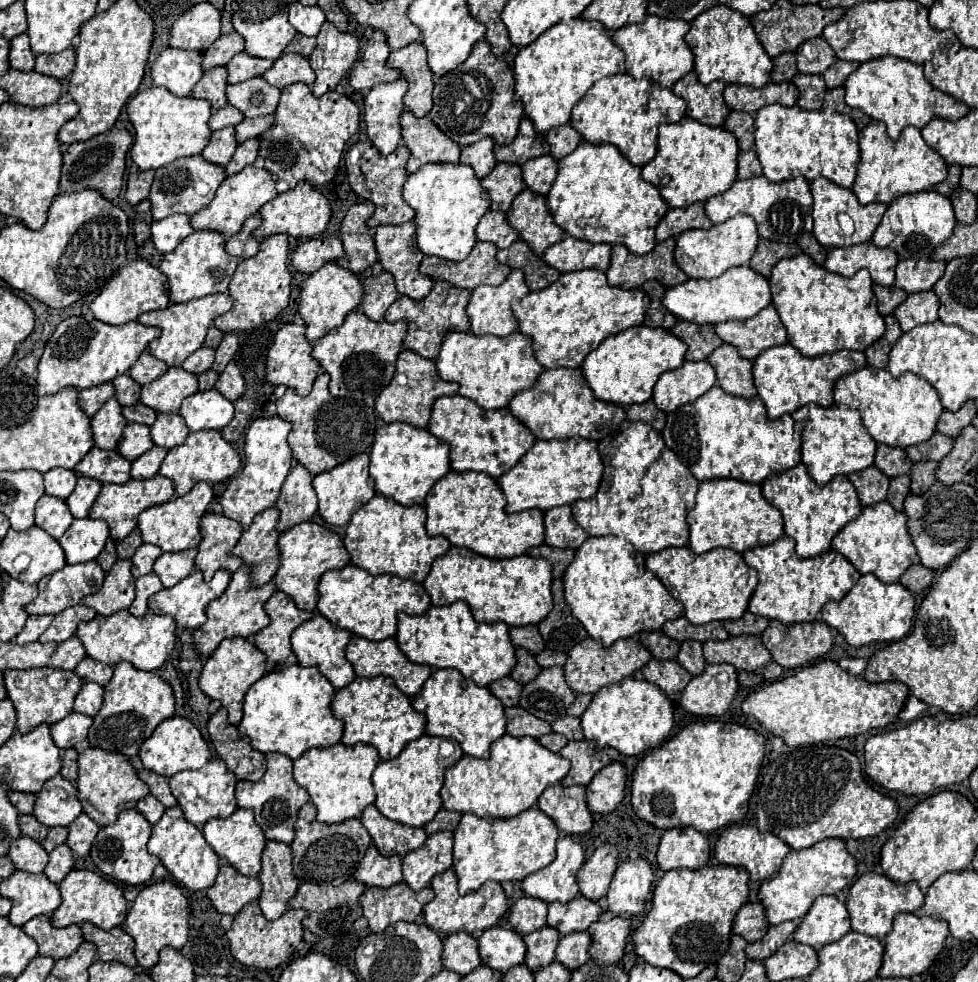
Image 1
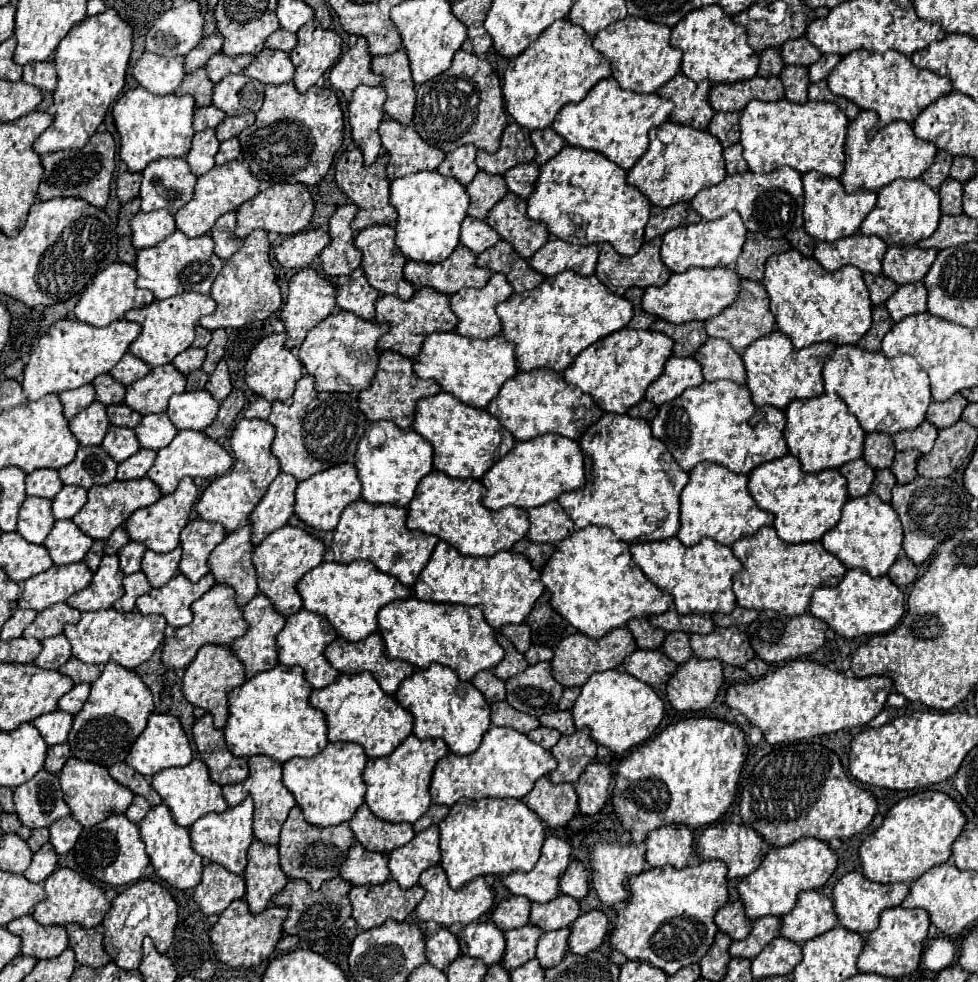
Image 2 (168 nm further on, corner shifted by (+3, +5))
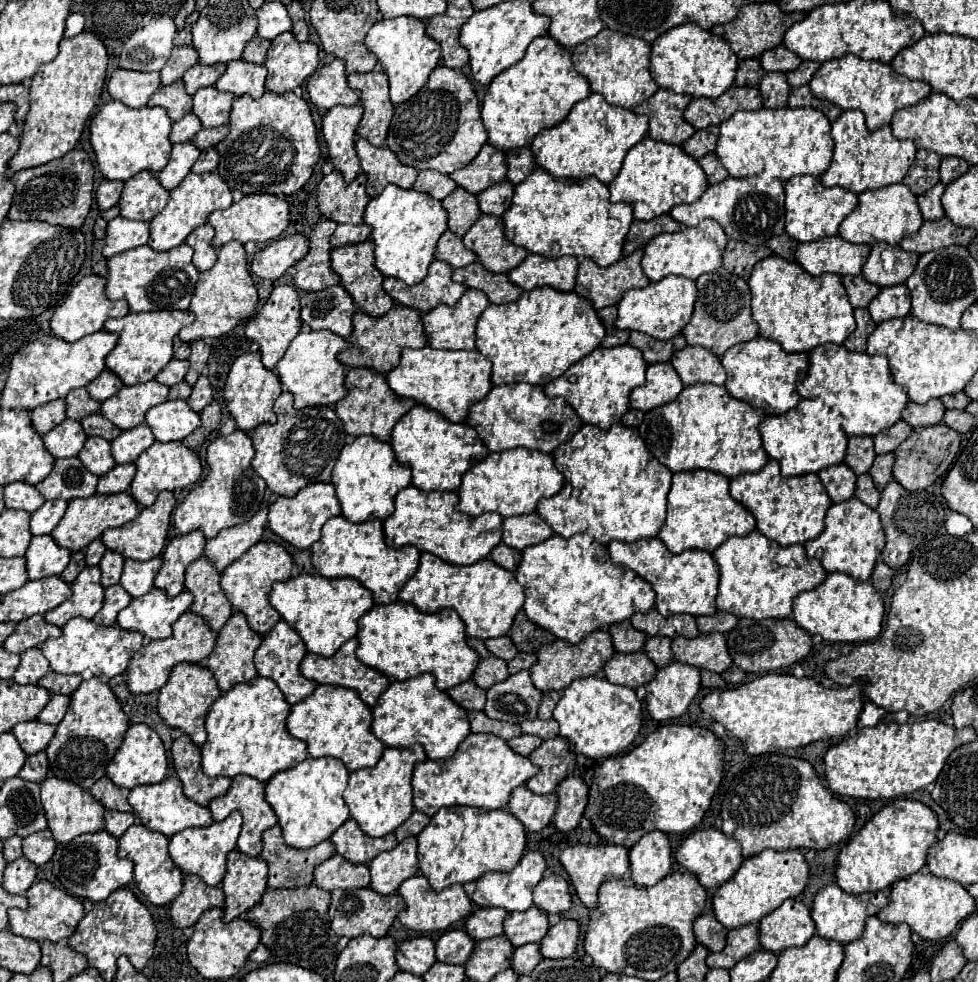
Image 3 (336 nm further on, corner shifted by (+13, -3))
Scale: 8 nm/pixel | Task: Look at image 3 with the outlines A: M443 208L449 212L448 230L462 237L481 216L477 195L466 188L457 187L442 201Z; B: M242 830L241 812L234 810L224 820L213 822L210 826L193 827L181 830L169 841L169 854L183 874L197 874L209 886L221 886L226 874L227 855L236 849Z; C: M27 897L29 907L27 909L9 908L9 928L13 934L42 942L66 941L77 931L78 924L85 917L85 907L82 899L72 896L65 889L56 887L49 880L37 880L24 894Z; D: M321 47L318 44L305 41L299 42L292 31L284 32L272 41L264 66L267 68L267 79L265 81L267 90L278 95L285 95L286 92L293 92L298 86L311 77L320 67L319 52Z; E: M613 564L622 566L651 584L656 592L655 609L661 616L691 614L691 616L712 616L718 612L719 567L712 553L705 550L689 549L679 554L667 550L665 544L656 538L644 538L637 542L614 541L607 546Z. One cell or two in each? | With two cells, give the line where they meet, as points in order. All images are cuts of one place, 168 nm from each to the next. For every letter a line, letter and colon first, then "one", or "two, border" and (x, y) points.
A: one
B: one
C: one
D: one
E: one

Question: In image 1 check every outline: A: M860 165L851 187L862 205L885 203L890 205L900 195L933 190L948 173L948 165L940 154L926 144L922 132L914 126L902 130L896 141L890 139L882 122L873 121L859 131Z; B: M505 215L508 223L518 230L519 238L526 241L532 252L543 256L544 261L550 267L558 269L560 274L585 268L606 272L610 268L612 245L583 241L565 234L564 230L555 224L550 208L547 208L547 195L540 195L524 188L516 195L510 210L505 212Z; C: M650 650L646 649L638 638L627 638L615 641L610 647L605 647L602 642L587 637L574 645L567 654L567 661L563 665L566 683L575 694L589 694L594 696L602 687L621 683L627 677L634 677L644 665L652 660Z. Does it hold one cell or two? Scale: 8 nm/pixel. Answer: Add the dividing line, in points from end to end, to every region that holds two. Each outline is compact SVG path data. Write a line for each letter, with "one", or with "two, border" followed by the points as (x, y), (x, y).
A: one
B: two, border (565, 234), (559, 241), (552, 244), (543, 255)
C: one

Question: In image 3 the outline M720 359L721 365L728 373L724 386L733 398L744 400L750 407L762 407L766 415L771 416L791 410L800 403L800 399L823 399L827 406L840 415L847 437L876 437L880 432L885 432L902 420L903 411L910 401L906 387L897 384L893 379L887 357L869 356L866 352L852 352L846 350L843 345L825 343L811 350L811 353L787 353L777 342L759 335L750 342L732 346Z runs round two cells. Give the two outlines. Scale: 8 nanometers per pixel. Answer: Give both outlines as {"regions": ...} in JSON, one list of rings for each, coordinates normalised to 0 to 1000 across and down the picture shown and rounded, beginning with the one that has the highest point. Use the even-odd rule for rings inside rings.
{"regions":[[[[776,341],[767,348],[748,352],[738,363],[737,372],[744,380],[740,391],[745,401],[767,414],[779,414],[783,423],[796,423],[818,410],[817,392],[827,380],[827,359],[805,359],[799,351]]],[[[839,350],[827,359],[827,380],[817,392],[818,406],[842,406],[846,413],[860,425],[861,435],[869,444],[896,445],[913,432],[922,428],[923,419],[929,411],[926,394],[917,391],[911,382],[909,366],[903,362],[889,363],[885,358],[871,358],[862,351]]]]}

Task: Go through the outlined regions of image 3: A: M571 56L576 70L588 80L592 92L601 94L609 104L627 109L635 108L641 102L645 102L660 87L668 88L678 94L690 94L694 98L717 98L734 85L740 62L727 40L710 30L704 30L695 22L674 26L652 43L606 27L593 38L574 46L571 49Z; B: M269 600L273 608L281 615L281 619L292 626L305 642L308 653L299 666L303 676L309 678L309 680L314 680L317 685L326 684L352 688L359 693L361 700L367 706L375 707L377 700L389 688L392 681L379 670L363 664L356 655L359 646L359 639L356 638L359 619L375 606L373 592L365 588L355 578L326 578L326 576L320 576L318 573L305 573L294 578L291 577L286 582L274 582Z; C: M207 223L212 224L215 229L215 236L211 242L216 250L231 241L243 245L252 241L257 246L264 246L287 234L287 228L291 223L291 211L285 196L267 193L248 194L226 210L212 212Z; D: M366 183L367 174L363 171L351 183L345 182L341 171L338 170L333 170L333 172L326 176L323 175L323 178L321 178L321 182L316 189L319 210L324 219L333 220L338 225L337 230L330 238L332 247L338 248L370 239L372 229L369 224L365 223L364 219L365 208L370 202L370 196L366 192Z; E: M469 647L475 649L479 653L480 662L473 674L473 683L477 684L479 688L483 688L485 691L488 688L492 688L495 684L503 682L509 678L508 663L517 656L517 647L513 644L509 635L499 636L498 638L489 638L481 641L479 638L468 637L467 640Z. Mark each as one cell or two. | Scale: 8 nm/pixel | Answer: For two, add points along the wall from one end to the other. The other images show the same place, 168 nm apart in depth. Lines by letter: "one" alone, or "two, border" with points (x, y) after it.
A: two, border (651, 43), (649, 71), (654, 81), (660, 86)
B: two, border (355, 637), (349, 638), (329, 656), (319, 653), (308, 653)
C: one
D: one
E: two, border (484, 641), (484, 645), (492, 653), (508, 662)

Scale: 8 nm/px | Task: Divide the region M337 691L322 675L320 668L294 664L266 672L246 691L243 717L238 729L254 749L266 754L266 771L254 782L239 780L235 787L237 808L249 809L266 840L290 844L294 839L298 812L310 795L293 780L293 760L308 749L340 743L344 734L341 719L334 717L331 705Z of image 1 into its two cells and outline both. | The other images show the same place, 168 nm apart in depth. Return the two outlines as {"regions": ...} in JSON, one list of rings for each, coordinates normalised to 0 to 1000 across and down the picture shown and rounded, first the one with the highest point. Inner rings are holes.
{"regions":[[[[301,676],[299,679],[272,684],[251,706],[248,730],[242,738],[244,745],[256,755],[260,763],[267,767],[289,767],[300,774],[305,773],[315,763],[344,759],[349,756],[352,747],[351,735],[342,730],[338,722],[344,704],[345,702],[329,687],[327,680],[323,677],[310,679],[307,676]]],[[[273,767],[272,778],[267,792],[260,796],[243,795],[240,801],[242,823],[255,824],[260,828],[272,855],[297,859],[301,854],[305,827],[312,818],[317,817],[317,810],[300,794],[300,773],[289,767]]]]}

